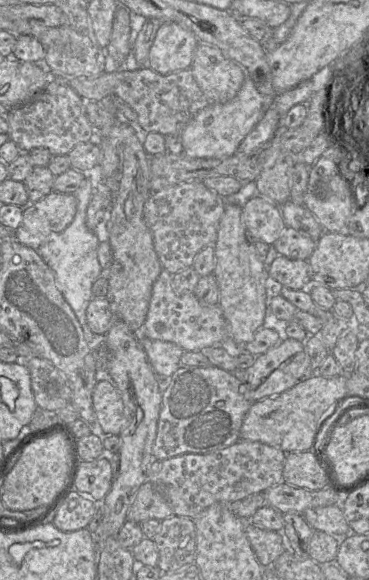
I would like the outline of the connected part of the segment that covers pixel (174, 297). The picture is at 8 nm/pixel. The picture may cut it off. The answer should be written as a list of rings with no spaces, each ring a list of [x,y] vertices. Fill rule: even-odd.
[[[163,269],[153,284],[146,320],[140,333],[152,340],[174,343],[184,351],[200,351],[226,341],[227,323],[218,304],[204,306],[193,292],[176,293],[172,288],[172,274]]]

